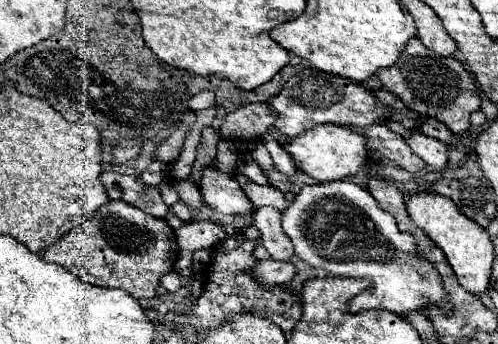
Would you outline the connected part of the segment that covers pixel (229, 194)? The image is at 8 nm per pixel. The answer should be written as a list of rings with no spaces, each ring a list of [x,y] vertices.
[[[214,165],[204,167],[198,187],[200,187],[204,203],[210,205],[212,209],[216,209],[220,213],[228,213],[228,215],[250,213],[252,203],[244,195],[238,181],[234,177],[230,177],[228,173],[218,171],[218,167],[214,167]]]

